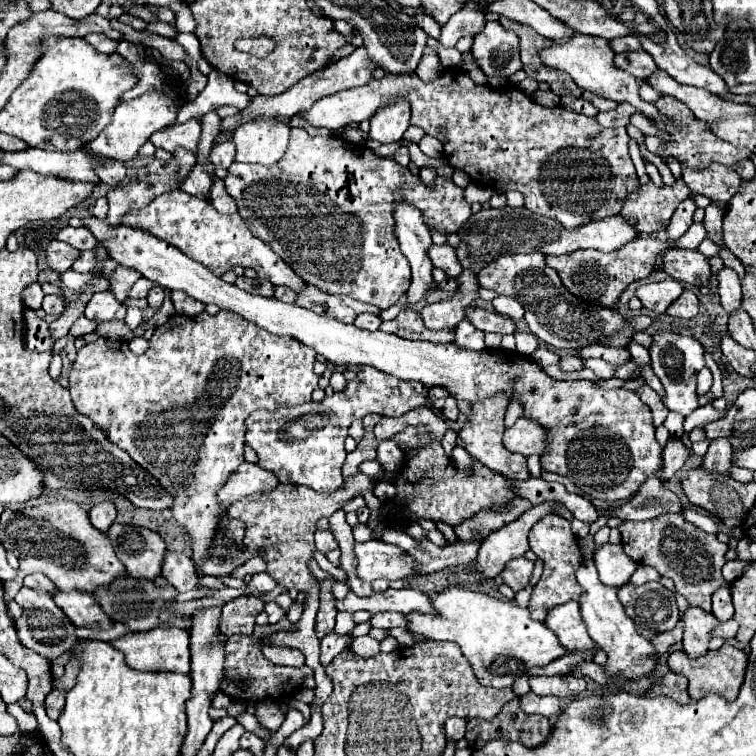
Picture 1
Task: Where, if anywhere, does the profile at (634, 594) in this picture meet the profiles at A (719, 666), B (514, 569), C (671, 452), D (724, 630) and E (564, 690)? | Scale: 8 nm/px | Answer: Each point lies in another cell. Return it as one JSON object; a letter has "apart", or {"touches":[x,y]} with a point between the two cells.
{"A":"apart","B":"apart","C":"apart","D":"apart","E":"apart"}

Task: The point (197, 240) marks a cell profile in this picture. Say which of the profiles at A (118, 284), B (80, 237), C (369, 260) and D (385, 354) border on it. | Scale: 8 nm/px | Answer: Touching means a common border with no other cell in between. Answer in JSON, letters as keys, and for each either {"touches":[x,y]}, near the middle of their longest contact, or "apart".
{"A":"apart","B":"apart","C":{"touches":[270,247]},"D":{"touches":[173,246]}}

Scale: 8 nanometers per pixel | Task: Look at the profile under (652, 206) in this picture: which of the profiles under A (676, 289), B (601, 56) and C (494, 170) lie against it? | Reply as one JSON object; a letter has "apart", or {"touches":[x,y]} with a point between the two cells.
{"A":"apart","B":"apart","C":{"touches":[626,197]}}

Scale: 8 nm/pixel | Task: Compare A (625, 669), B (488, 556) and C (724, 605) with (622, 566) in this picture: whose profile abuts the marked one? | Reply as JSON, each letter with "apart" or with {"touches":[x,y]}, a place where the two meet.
{"A":{"touches":[599,578]},"B":"apart","C":"apart"}

